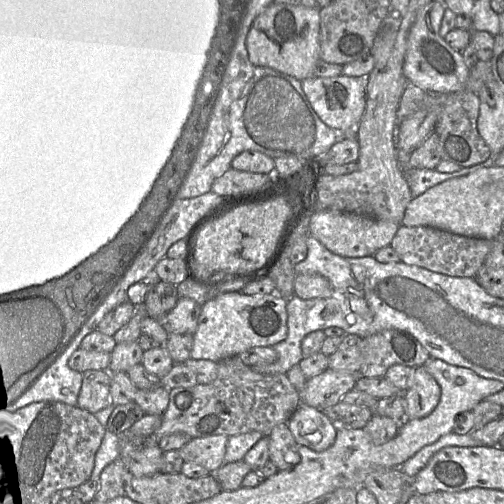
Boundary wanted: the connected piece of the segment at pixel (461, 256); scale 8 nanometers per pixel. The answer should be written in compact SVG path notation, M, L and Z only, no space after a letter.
M400 225L390 247L399 255L400 261L454 277L473 277L483 265L488 253L498 239L483 239L453 234L428 226L407 227Z

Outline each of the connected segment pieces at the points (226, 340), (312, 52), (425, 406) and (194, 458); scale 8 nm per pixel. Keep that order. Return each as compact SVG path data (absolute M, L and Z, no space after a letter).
M241 291L218 294L202 305L193 334L192 359L214 362L254 347L272 347L287 337L287 300L277 293L246 295Z
M272 3L255 18L247 36L252 64L269 67L300 81L314 77L320 59L320 8Z
M424 366L415 368L412 385L402 393L405 401L405 420L421 419L437 407L441 388Z
M211 435L192 438L179 452L184 461L194 462L215 473L224 463L228 437Z

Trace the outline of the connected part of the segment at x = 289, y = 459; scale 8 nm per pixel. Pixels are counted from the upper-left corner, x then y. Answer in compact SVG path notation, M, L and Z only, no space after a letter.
M287 423L273 428L269 438L269 460L278 470L290 470L300 462L298 444L293 438Z

